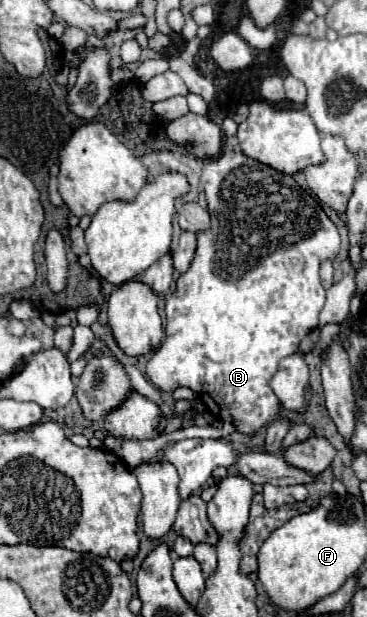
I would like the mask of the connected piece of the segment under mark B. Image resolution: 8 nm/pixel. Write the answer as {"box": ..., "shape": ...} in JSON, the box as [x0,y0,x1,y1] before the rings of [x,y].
{"box":[147,137,341,435],"shape":[[[227,137],[223,141],[223,147],[221,147],[221,153],[213,159],[207,159],[203,163],[203,173],[201,173],[201,183],[203,183],[203,189],[205,189],[205,195],[207,195],[207,207],[209,207],[209,213],[211,213],[211,229],[207,233],[199,233],[197,235],[197,253],[195,253],[195,259],[189,267],[187,273],[183,273],[179,279],[177,279],[177,289],[173,295],[167,297],[167,305],[165,305],[165,315],[167,315],[167,327],[165,327],[165,341],[155,349],[155,353],[151,355],[149,363],[147,363],[147,377],[149,381],[165,391],[165,393],[173,393],[177,387],[189,387],[199,399],[201,403],[205,405],[205,409],[211,413],[211,415],[219,415],[223,423],[231,421],[235,423],[237,431],[243,433],[243,435],[253,435],[257,433],[261,427],[269,425],[271,421],[279,419],[281,415],[281,401],[279,397],[273,393],[269,381],[273,379],[273,375],[277,373],[277,367],[279,367],[279,361],[287,355],[293,355],[297,349],[299,349],[299,343],[301,339],[313,331],[315,327],[319,327],[319,313],[325,305],[325,289],[321,285],[321,279],[319,279],[319,263],[321,259],[335,259],[337,253],[339,253],[339,245],[341,245],[341,239],[339,239],[339,233],[337,233],[337,227],[331,223],[331,219],[325,215],[325,211],[321,209],[321,205],[309,195],[305,193],[291,175],[283,175],[275,169],[271,169],[269,165],[263,165],[251,157],[247,157],[241,147],[239,147],[239,141],[237,137]]]}

